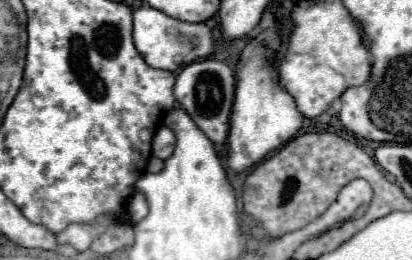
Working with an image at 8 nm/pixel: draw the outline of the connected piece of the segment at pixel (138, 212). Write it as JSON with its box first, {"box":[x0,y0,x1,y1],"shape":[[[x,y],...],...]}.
{"box":[128,194,148,224],"shape":[[[134,194],[130,204],[128,204],[128,222],[136,224],[138,220],[142,220],[148,214],[148,204],[146,198],[142,194]]]}

